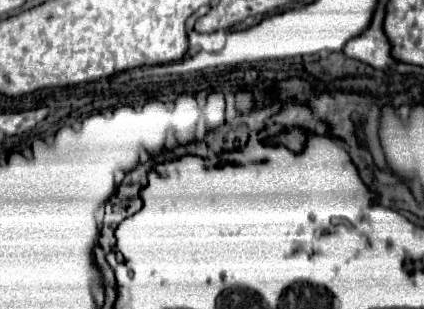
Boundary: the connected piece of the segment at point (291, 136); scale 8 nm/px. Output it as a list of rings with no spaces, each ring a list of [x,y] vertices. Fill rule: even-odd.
[[[289,130],[289,132],[281,134],[279,138],[267,140],[267,144],[273,144],[273,142],[281,142],[281,144],[285,144],[287,148],[291,148],[291,150],[299,152],[299,150],[303,148],[303,140],[305,140],[305,136],[303,136],[303,132],[301,132],[301,130]]]

